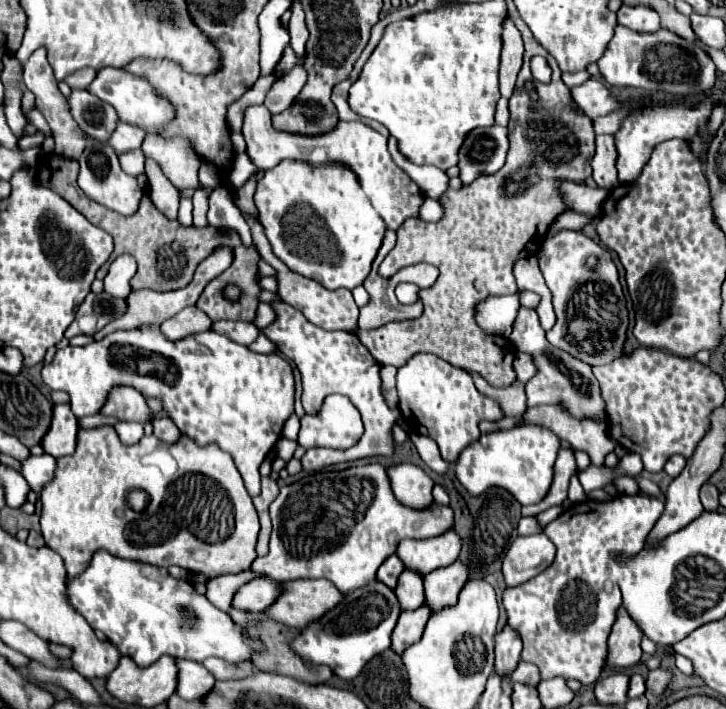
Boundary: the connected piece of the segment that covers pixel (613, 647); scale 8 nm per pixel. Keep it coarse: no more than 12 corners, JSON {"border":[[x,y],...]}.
{"border":[[624,610],[608,636],[608,666],[642,658],[642,628]]}

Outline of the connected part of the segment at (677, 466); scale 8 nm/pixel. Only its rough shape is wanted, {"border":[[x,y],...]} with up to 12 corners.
{"border":[[676,454],[664,464],[668,476],[676,476],[684,470],[686,458]]}

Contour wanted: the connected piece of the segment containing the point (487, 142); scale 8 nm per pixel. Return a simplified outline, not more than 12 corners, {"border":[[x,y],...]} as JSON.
{"border":[[506,128],[470,130],[460,146],[460,180],[504,166]]}

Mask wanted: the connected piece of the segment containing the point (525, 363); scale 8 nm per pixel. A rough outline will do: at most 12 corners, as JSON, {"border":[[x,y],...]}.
{"border":[[528,354],[514,358],[516,378],[528,382],[537,372]]}

